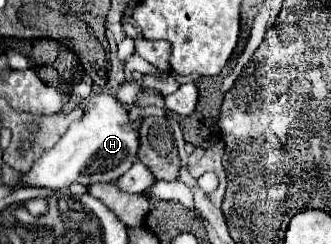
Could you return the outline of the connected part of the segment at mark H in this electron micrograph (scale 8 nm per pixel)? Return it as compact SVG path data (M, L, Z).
M94 94L88 98L88 108L84 108L82 118L74 120L58 144L36 160L32 170L22 178L22 184L62 190L72 182L80 182L84 186L114 182L138 160L138 148L138 124L130 122L128 106L110 94Z

